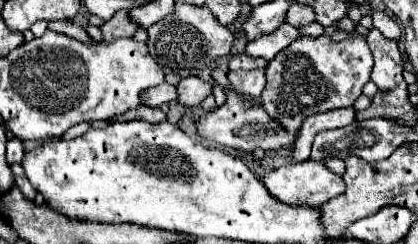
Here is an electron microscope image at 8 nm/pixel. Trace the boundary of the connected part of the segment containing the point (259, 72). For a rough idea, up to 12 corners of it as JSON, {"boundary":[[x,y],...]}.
{"boundary":[[266,69],[230,71],[234,91],[258,99]]}

